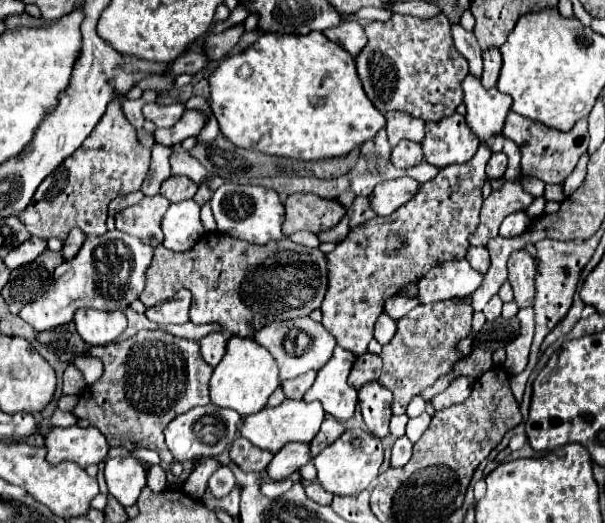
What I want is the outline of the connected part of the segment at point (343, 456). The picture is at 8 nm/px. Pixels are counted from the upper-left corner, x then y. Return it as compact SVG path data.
M361 428L345 430L341 438L337 438L331 446L327 446L321 454L317 454L317 458L313 458L313 464L317 466L319 472L317 476L319 484L335 496L357 496L359 492L369 488L369 484L379 474L381 462L383 462L381 440Z

